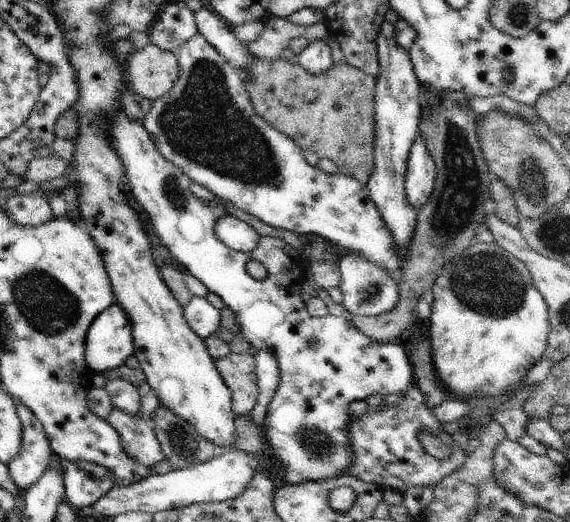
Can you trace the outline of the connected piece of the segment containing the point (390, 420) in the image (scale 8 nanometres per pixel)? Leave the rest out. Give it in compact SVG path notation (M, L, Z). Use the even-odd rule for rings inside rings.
M417 386L409 388L401 401L394 406L373 411L367 405L361 417L357 418L353 413L350 414L349 447L353 447L353 467L349 467L345 476L353 476L361 481L373 483L386 494L396 492L404 495L409 489L425 487L425 485L437 486L465 463L468 454L451 437L452 435L441 427L445 423L436 419ZM421 426L437 431L443 441L451 447L453 453L449 459L435 459L423 449L419 440L413 438L412 434L415 434Z

